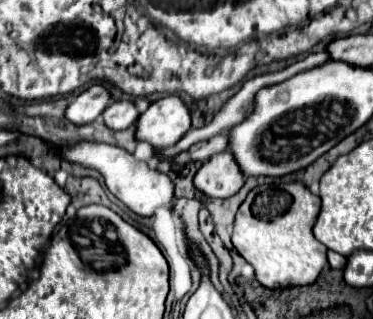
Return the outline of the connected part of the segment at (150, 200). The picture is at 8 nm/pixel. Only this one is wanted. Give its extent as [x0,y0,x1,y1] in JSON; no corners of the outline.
[61,141,175,217]

